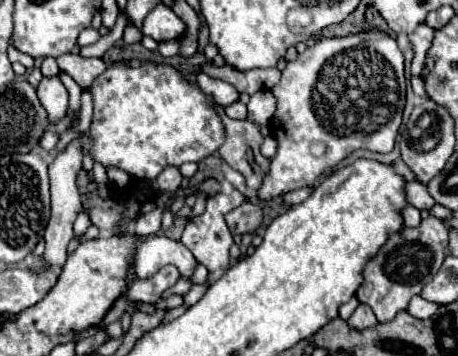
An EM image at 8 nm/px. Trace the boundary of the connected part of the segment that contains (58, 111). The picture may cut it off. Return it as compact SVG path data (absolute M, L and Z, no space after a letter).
M59 75L51 77L51 79L43 77L43 81L37 87L37 95L39 95L39 101L41 101L43 109L47 111L47 117L51 119L51 123L59 123L69 109L67 89L63 87Z

